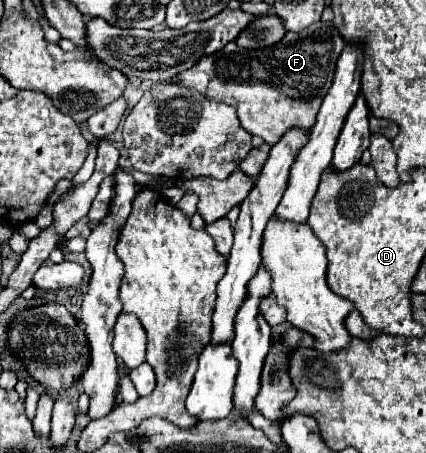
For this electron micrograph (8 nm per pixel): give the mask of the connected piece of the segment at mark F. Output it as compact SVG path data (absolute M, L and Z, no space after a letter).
M317 22L301 34L287 32L285 38L271 48L245 50L229 42L217 54L201 58L189 70L179 74L179 86L197 90L213 102L225 102L239 110L241 126L249 134L261 136L267 144L275 144L285 130L293 126L311 128L321 102L331 88L335 62L345 48L345 40L333 24Z

